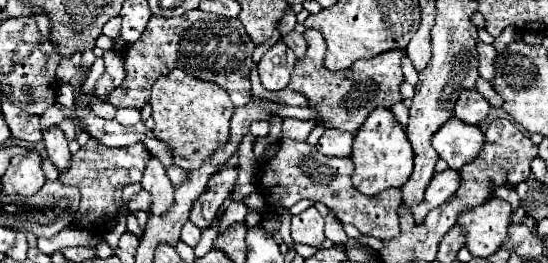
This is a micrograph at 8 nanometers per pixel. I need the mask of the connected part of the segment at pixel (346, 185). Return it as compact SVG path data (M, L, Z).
M281 139L277 147L277 155L263 165L259 165L257 185L261 195L267 199L267 207L283 205L293 207L301 199L321 201L325 203L331 213L343 221L357 227L363 235L379 237L379 239L395 239L399 237L399 213L397 209L403 205L401 189L387 189L383 195L367 197L361 195L353 183L353 161L349 157L323 157L317 149L309 143Z

